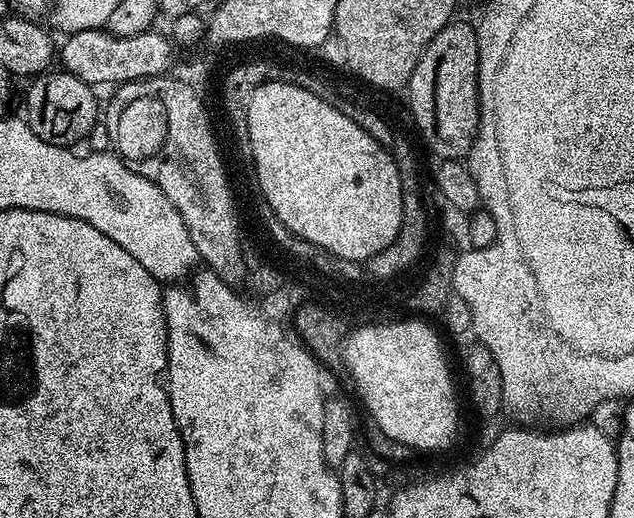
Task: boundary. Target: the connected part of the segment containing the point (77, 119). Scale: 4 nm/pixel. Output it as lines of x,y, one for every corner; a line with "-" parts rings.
48,71
39,74
30,82
31,90
27,93
27,113
25,120
35,134
41,139
48,141
50,145
61,145
64,147
74,146
74,141
82,142
90,135
90,129
101,117
101,105
95,102
96,90
92,86
86,85
81,79
77,79
69,72

